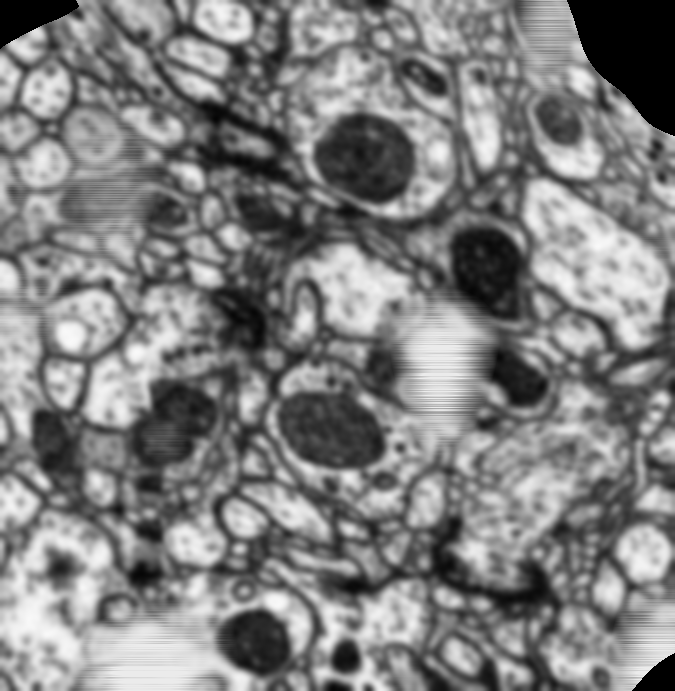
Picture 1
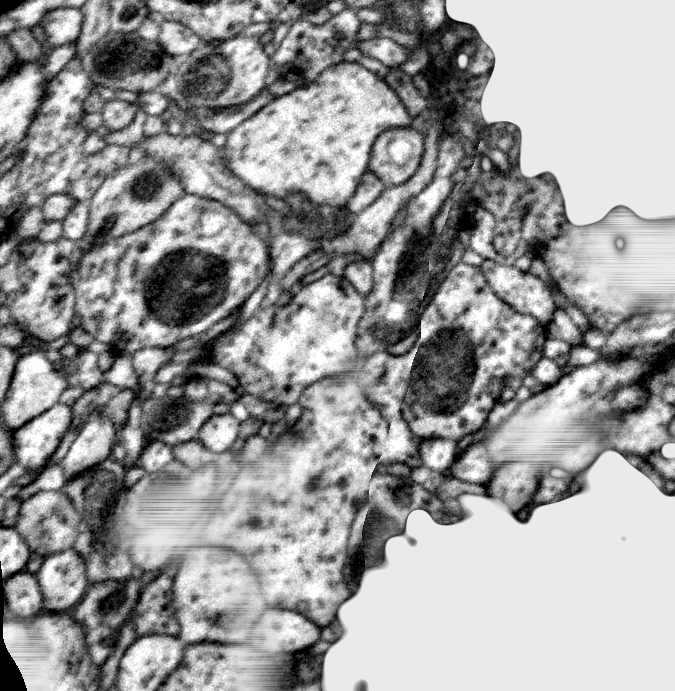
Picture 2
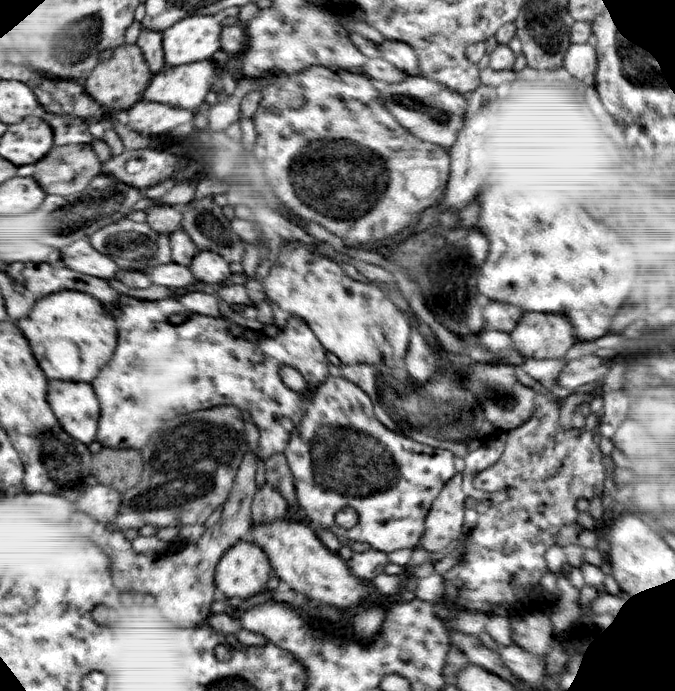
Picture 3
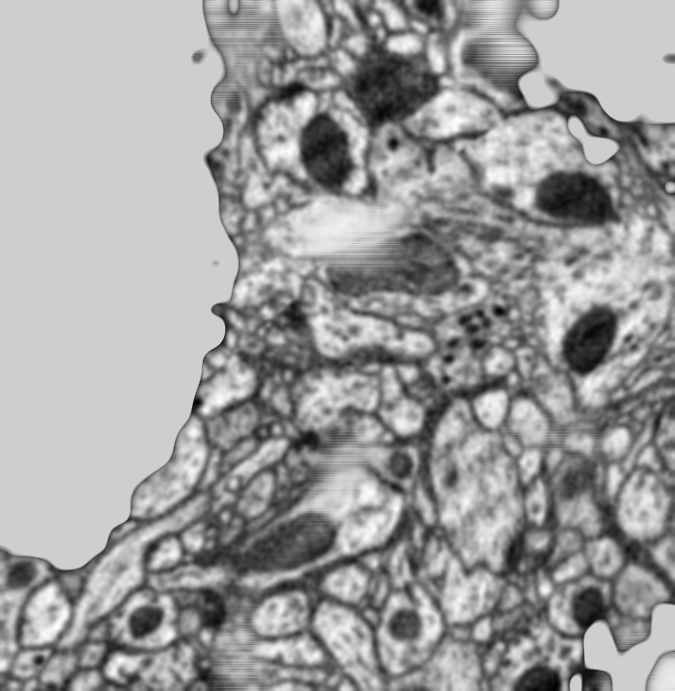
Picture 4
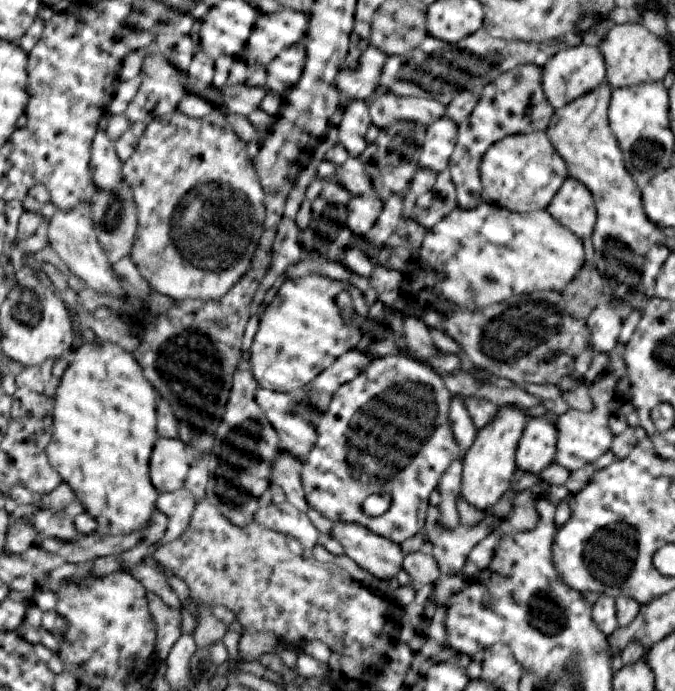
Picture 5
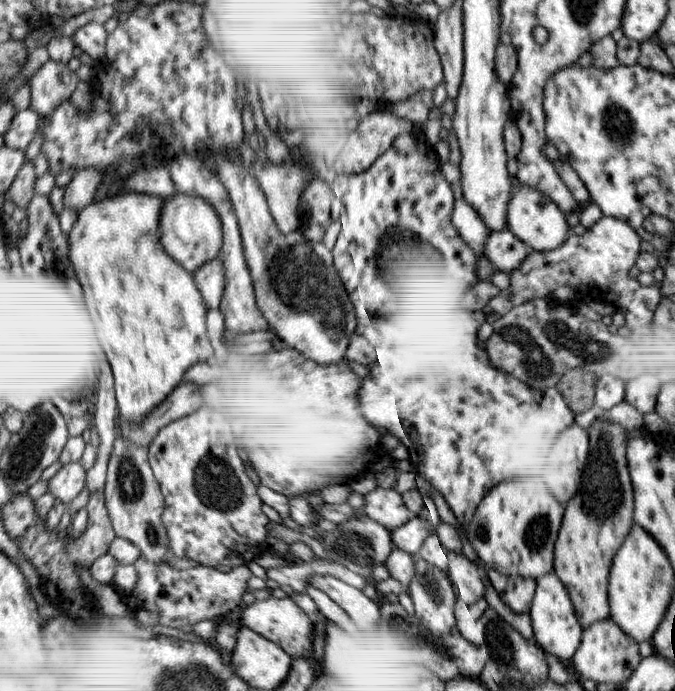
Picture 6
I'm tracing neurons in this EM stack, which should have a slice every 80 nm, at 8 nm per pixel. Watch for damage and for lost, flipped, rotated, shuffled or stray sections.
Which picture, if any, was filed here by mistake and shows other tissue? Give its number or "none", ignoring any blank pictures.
4

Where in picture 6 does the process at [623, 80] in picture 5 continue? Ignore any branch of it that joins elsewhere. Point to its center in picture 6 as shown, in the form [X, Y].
[604, 653]

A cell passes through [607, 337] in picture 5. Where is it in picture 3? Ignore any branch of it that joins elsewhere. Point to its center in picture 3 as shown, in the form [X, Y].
[99, 501]

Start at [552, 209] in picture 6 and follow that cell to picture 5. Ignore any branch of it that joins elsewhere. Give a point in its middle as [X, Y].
[535, 451]

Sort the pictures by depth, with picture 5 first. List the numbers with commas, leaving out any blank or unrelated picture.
5, 1, 3, 2, 6

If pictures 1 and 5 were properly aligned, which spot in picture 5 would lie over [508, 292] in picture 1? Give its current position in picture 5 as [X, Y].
[194, 398]

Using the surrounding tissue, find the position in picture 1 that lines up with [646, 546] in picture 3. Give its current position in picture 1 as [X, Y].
[645, 534]

